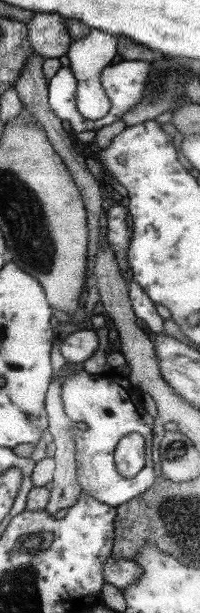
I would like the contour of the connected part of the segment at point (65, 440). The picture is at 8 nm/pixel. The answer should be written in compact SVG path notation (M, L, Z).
M67 362L65 367L61 370L54 372L54 380L50 380L50 386L48 387L46 398L44 400L44 405L46 405L46 413L48 420L50 420L50 433L53 436L53 444L57 447L55 456L53 457L55 463L55 469L53 472L53 482L54 488L50 490L49 503L47 504L45 510L51 515L55 515L58 510L62 508L70 508L76 504L76 500L83 494L82 488L77 482L77 472L78 464L76 463L76 452L75 443L73 436L71 436L71 428L73 425L66 416L64 411L64 402L62 402L62 383L66 381L66 377L78 373L78 371L84 370L84 364L75 364L72 362Z

